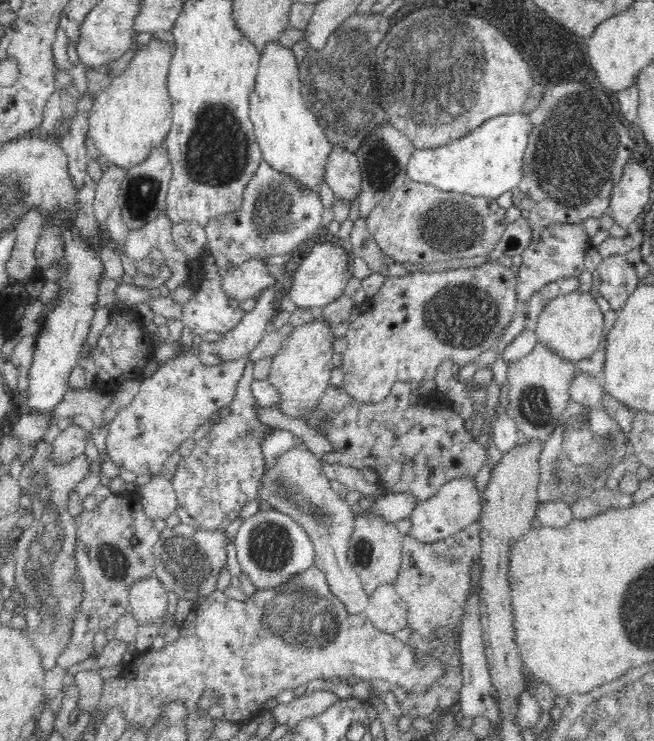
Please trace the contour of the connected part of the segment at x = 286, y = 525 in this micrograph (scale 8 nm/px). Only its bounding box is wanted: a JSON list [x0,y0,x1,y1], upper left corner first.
[235,509,316,588]

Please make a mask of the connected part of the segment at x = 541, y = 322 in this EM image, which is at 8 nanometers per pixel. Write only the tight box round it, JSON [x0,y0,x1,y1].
[531,292,604,362]

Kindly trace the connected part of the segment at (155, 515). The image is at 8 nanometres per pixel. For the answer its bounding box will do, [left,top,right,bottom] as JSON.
[140,473,177,520]

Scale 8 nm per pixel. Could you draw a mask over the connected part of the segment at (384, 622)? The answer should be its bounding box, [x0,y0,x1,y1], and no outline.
[363,584,407,635]

